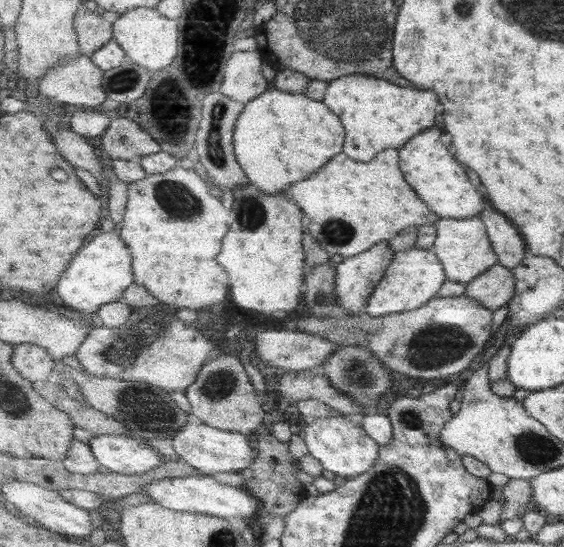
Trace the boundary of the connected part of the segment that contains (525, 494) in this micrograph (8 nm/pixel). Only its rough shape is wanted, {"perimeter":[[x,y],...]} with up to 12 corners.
{"perimeter":[[510,478],[499,525],[534,501],[531,480]]}

